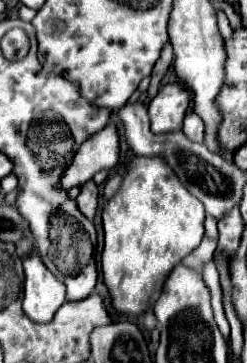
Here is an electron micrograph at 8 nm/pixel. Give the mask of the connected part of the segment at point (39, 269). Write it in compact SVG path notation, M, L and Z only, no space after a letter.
M35 251L23 257L23 269L25 269L23 311L35 323L49 323L57 309L65 303L65 285L43 265Z

